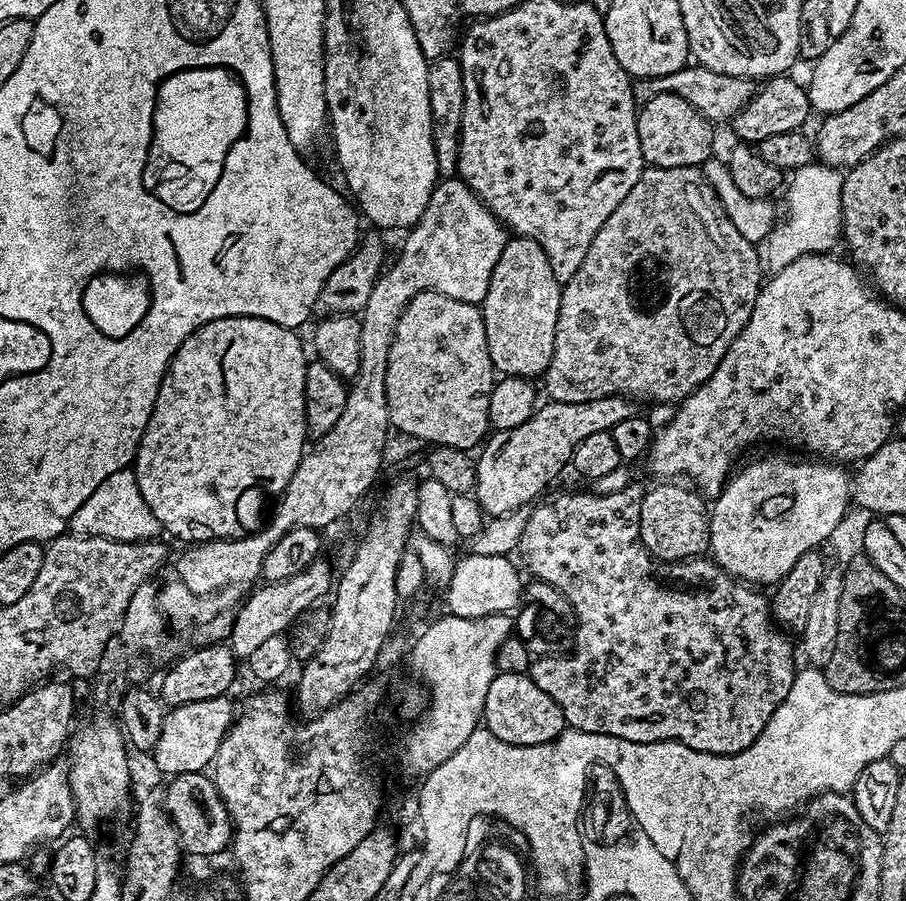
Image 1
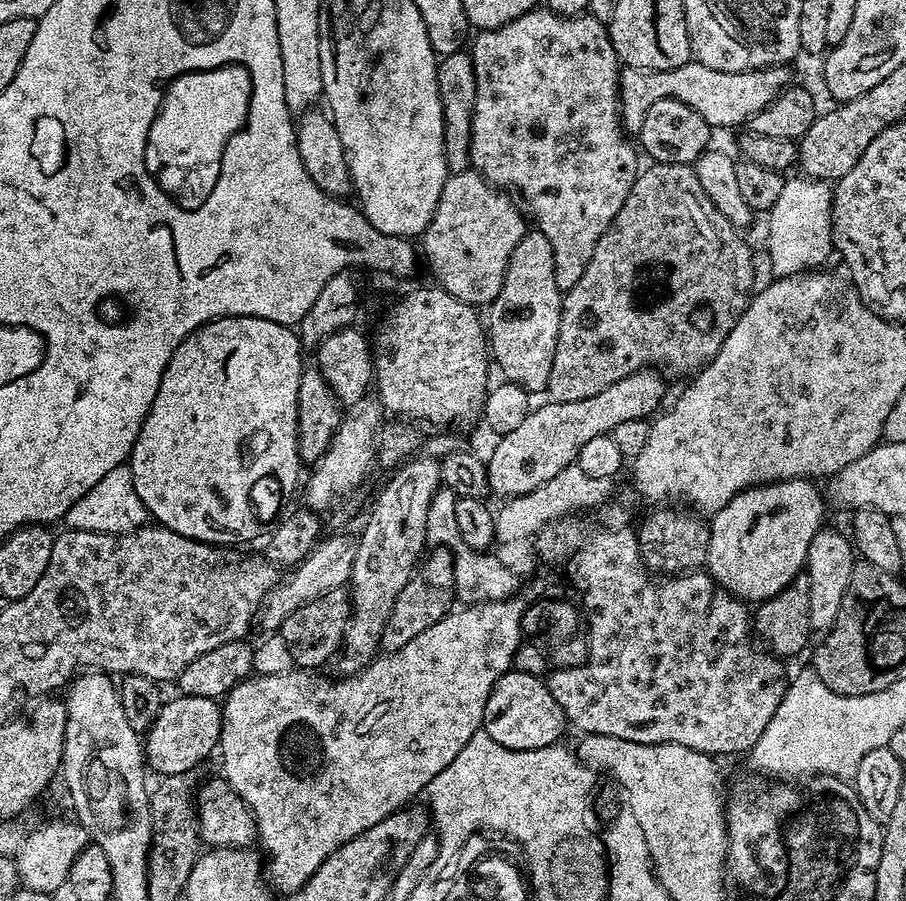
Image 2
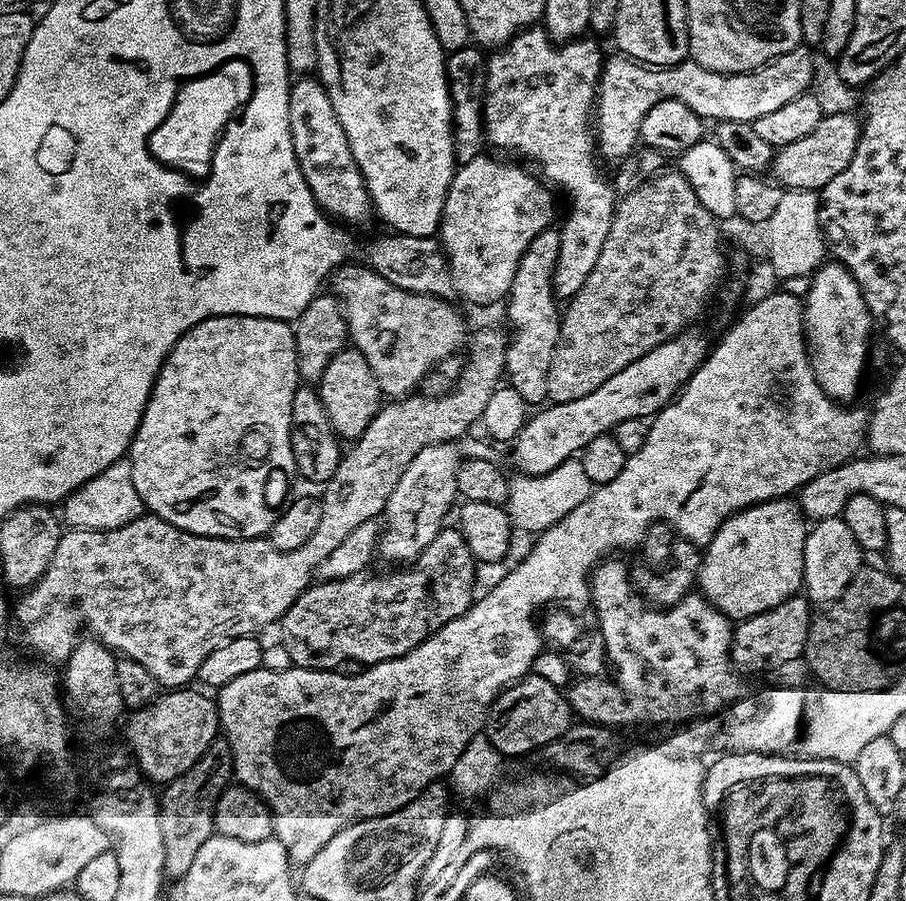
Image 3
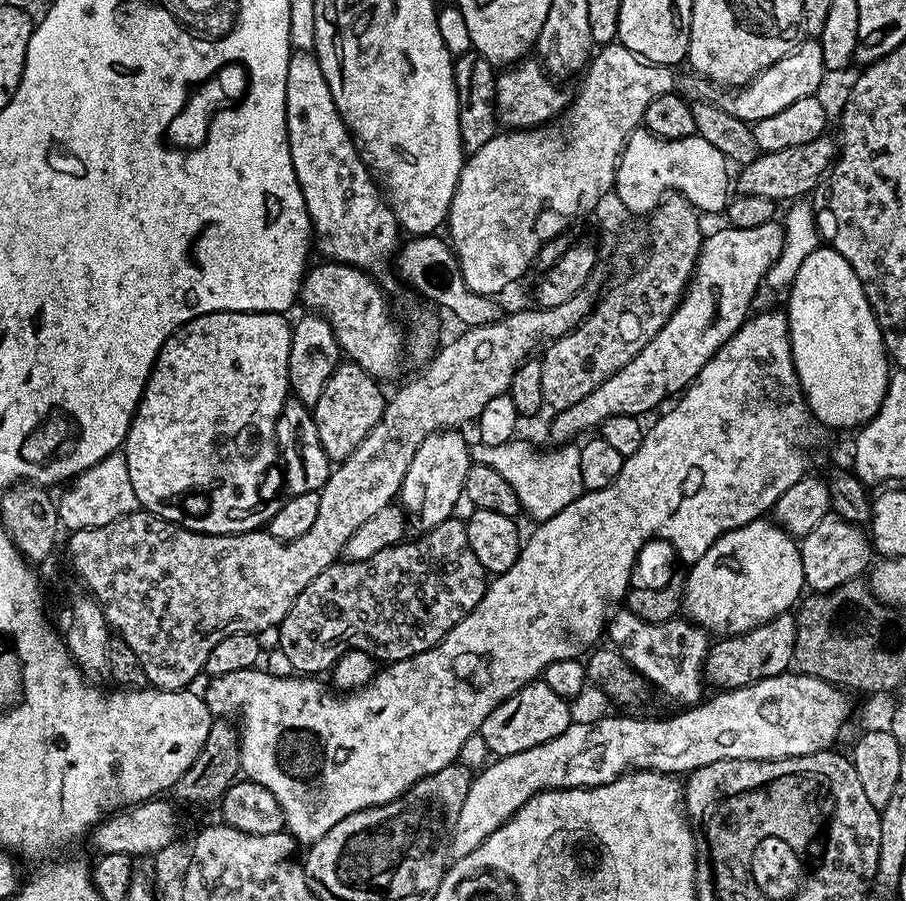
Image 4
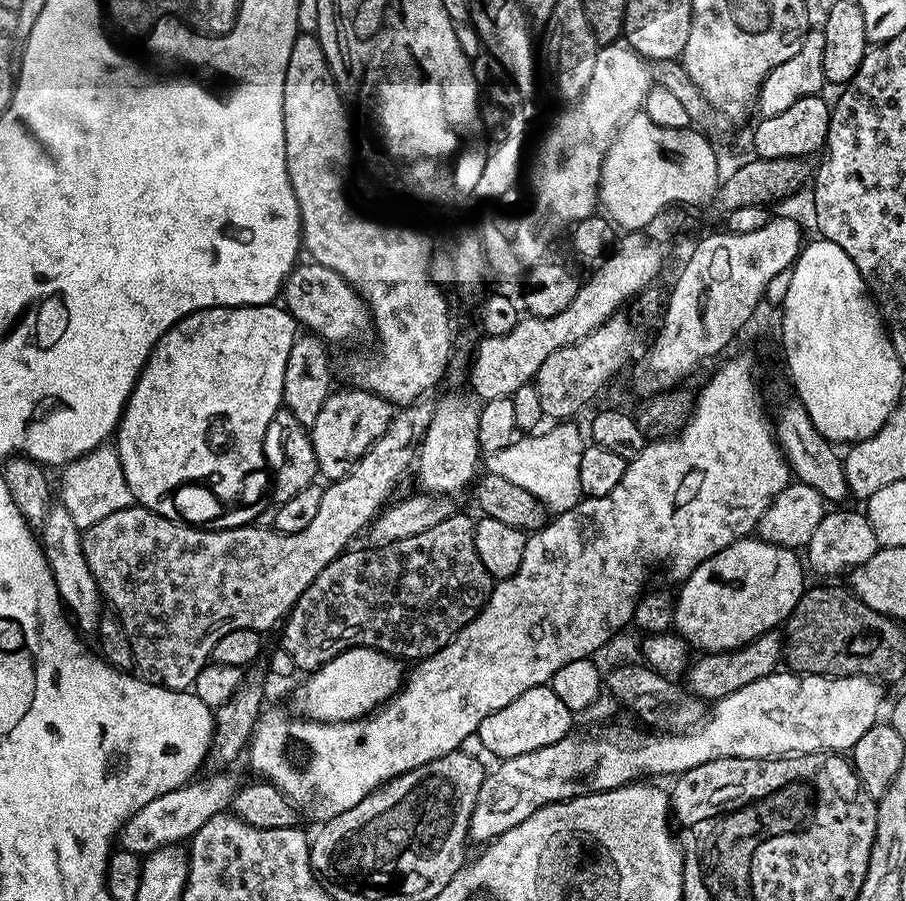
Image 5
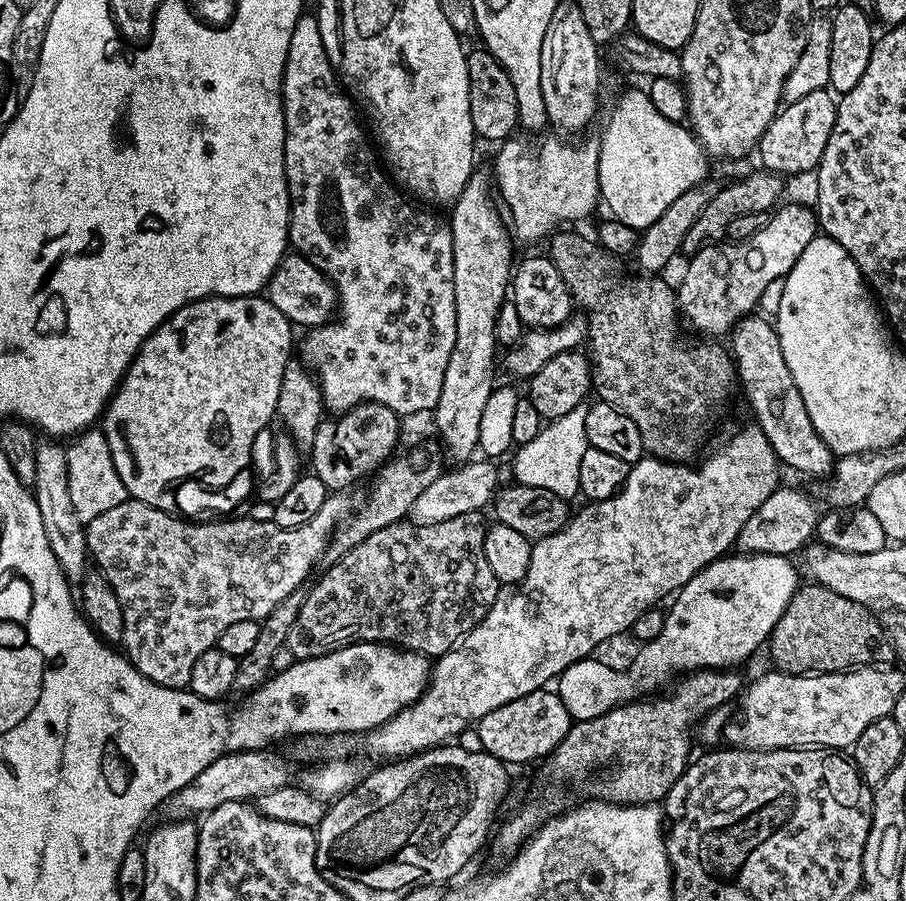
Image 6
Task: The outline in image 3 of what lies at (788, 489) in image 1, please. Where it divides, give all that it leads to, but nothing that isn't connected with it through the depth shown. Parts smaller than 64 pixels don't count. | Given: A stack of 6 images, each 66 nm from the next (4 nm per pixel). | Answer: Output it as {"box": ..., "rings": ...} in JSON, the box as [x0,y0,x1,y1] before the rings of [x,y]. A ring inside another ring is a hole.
{"box":[698,498,806,622],"rings":[[[781,498],[779,500],[767,500],[761,504],[755,504],[749,508],[743,508],[742,511],[732,515],[721,528],[714,534],[714,538],[703,549],[702,559],[700,562],[700,579],[698,581],[699,595],[705,596],[708,601],[713,604],[723,616],[727,616],[733,622],[739,622],[762,614],[766,610],[774,610],[774,606],[778,606],[782,602],[786,602],[786,598],[797,595],[801,591],[804,582],[804,538],[806,535],[806,520],[802,515],[799,503],[792,498]]]}

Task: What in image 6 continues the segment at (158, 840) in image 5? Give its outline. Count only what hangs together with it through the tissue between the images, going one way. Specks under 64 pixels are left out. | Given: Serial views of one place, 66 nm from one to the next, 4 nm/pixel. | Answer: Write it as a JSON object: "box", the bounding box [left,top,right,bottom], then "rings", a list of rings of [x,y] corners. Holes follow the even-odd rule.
{"box":[163,750,289,821],"rings":[[[245,750],[243,752],[228,752],[218,757],[198,778],[194,778],[182,790],[178,790],[163,805],[169,821],[192,820],[203,817],[213,812],[222,802],[245,802],[255,801],[262,794],[270,794],[270,790],[278,790],[281,786],[289,783],[288,764],[280,756],[275,756],[272,750]]]}

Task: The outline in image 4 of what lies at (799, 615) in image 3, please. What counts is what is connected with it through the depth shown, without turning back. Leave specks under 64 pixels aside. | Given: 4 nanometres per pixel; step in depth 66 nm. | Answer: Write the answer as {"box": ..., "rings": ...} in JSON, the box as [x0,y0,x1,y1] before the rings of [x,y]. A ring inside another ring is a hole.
{"box":[704,612,798,690],"rings":[[[783,612],[754,630],[717,639],[709,647],[708,658],[704,663],[707,683],[717,684],[715,686],[717,689],[727,690],[762,682],[762,678],[781,676],[793,667],[796,658],[794,644],[797,638],[798,626],[795,615],[792,612]]]}

